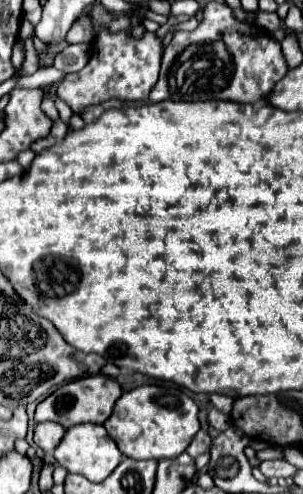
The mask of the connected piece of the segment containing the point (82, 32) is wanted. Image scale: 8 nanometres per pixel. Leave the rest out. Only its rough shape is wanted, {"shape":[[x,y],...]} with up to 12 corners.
{"shape":[[80,16],[66,36],[68,44],[92,42],[88,16]]}

